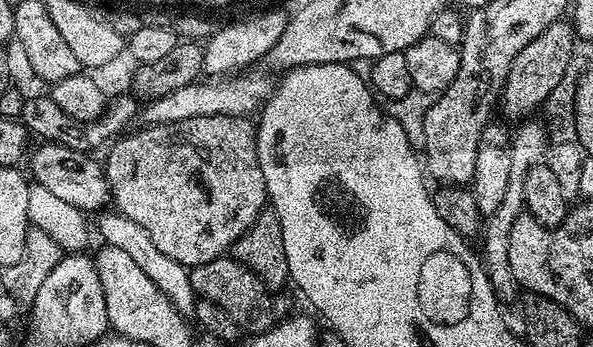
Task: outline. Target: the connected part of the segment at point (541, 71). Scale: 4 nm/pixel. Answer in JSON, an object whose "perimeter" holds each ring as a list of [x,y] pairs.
{"perimeter":[[[566,19],[555,20],[545,30],[541,30],[541,34],[537,34],[537,38],[533,38],[533,42],[529,42],[529,46],[525,46],[525,50],[521,50],[521,54],[517,54],[517,58],[513,58],[513,66],[509,70],[506,82],[503,83],[503,94],[501,97],[501,108],[503,104],[503,112],[507,116],[523,116],[519,118],[527,118],[532,115],[534,110],[542,109],[549,94],[556,88],[557,82],[565,75],[565,70],[569,64],[572,55],[577,52],[577,37],[574,28]]]}

